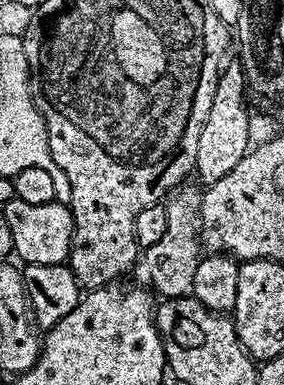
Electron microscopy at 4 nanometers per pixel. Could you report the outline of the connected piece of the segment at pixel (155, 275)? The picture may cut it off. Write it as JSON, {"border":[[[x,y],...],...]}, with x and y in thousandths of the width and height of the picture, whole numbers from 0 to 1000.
{"border":[[[651,491],[641,501],[630,499],[613,499],[577,525],[585,600],[574,616],[539,639],[514,644],[489,668],[489,699],[496,688],[514,725],[525,727],[521,748],[567,777],[662,771],[676,764],[687,694],[701,675],[701,655],[694,657],[694,647],[701,649],[697,564],[708,517],[697,494]]]}

